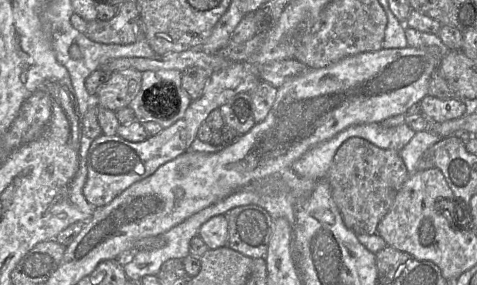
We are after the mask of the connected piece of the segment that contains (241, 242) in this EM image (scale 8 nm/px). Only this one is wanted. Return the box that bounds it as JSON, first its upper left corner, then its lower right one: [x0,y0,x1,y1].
[225,204,274,259]

